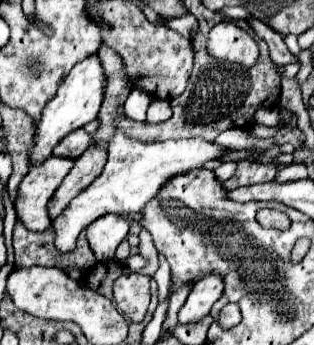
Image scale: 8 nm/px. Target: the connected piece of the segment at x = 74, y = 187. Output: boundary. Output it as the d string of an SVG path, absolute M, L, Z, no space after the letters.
M91 145L79 159L77 165L69 171L65 181L59 185L53 201L49 201L49 217L57 217L63 209L83 191L87 189L103 171L107 161L107 149L103 145Z

